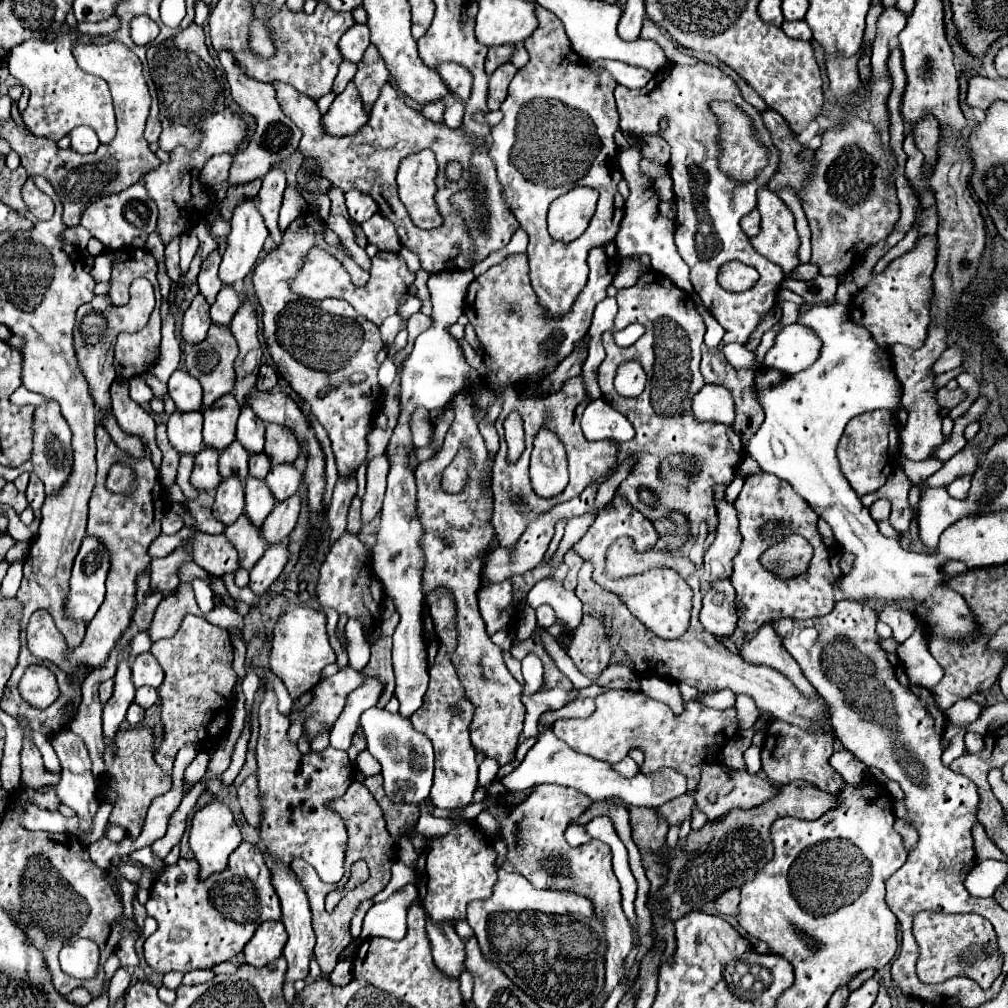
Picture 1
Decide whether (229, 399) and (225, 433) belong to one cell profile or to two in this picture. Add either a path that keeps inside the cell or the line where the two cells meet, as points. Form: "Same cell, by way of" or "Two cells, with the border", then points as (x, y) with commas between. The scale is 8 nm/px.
Same cell, by way of (226, 416)

